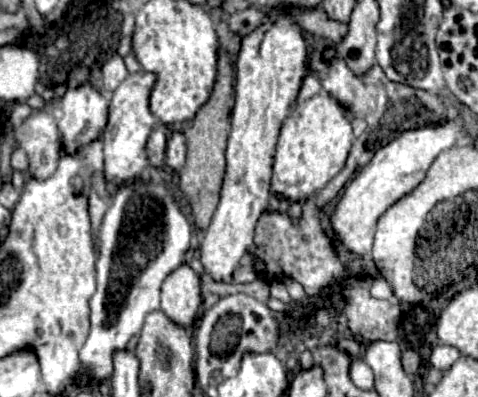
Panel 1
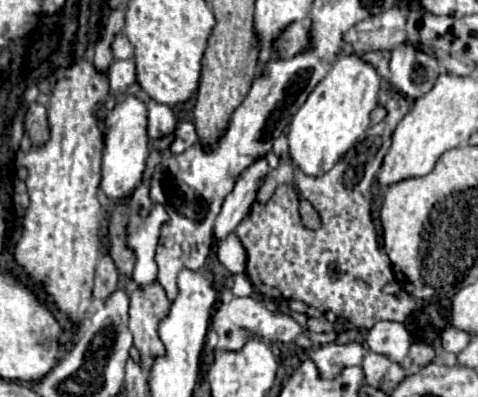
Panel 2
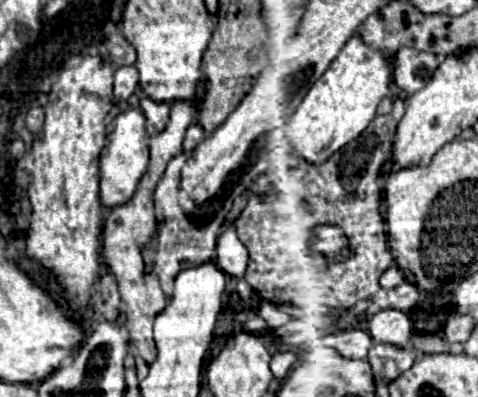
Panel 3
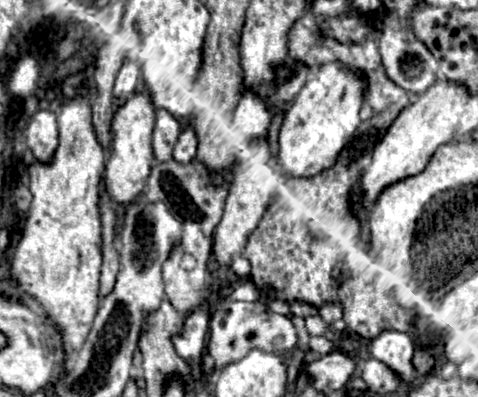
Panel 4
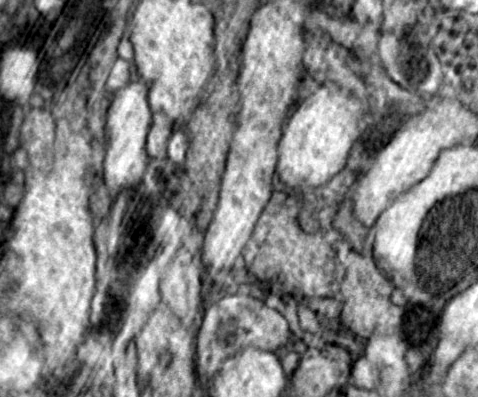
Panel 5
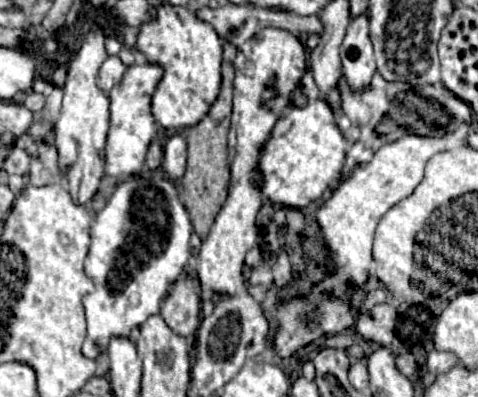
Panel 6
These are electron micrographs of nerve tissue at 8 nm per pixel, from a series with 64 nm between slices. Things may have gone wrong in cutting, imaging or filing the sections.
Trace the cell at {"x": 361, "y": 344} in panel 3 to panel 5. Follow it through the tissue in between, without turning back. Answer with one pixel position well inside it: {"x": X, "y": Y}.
{"x": 315, "y": 378}

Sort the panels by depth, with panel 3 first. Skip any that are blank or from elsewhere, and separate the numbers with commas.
3, 2, 4, 5, 1, 6

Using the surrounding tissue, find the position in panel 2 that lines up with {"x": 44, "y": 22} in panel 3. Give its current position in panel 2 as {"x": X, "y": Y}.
{"x": 44, "y": 16}

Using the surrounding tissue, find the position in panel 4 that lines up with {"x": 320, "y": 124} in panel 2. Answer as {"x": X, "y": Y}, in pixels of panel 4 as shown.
{"x": 315, "y": 120}

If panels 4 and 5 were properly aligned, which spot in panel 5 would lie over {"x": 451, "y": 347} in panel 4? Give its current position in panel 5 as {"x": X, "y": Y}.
{"x": 444, "y": 344}

